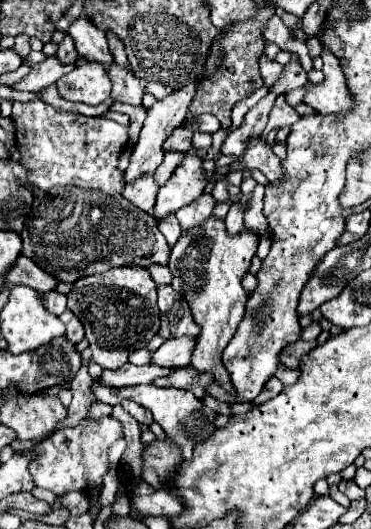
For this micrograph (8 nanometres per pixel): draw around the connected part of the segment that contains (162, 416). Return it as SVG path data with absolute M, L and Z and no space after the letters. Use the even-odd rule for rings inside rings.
M93 383L93 393L97 395L99 401L103 403L109 403L109 405L117 405L121 403L121 399L135 399L141 407L149 409L153 413L153 419L155 423L159 423L163 427L163 431L167 433L169 439L173 439L173 443L177 443L177 447L181 447L181 455L185 459L191 459L193 457L193 447L197 441L203 441L207 439L213 431L215 431L215 419L217 419L217 413L201 401L197 399L191 391L185 391L185 389L161 389L161 387L155 387L155 385L137 385L137 387L123 387L123 389L109 389L109 387L103 387L99 383Z

